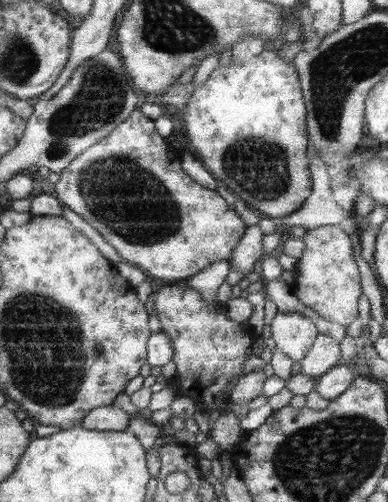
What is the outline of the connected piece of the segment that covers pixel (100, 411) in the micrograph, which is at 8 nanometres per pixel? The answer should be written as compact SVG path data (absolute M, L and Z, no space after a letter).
M113 405L95 407L82 420L82 427L95 431L124 431L128 430L128 422L132 416L126 411Z

